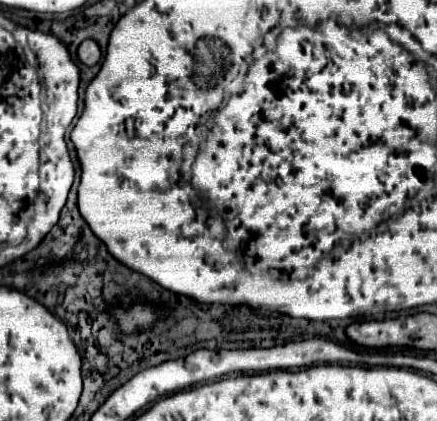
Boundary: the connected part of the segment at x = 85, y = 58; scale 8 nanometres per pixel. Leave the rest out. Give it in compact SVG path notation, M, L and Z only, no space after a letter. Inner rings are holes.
M86 39L86 41L82 41L82 45L78 47L78 59L80 59L84 65L88 65L88 67L96 65L96 63L100 61L100 57L102 57L102 51L100 51L100 47L98 47L98 43L96 43L94 39Z

